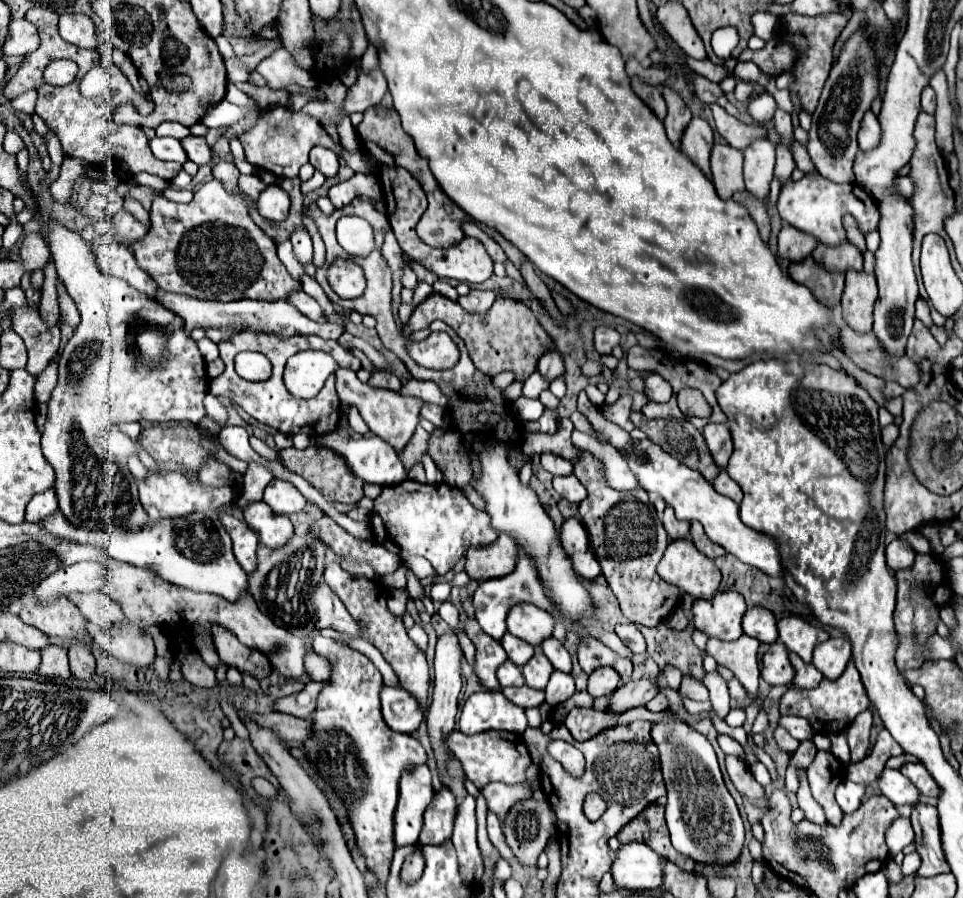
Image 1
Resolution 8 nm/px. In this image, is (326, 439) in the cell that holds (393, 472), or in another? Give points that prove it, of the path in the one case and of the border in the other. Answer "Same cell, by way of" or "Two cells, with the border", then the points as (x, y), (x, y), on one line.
Same cell, by way of (365, 470), (356, 460)

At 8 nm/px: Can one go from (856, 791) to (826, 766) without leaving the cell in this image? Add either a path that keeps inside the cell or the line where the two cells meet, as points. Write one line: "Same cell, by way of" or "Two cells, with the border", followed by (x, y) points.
Two cells, with the border (844, 814), (841, 807), (837, 804), (835, 790), (846, 779)

